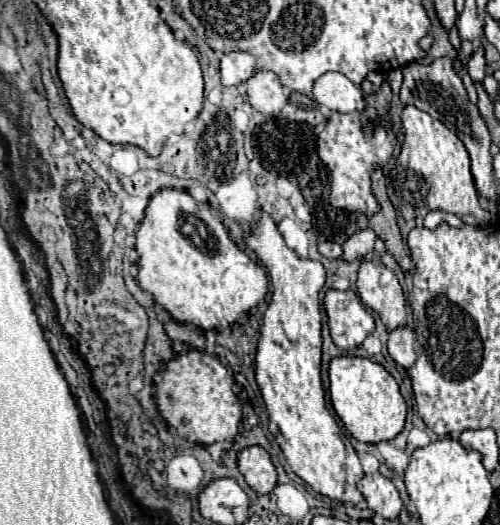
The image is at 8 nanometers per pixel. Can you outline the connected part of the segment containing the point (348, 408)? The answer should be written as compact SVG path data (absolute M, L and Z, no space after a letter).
M351 355L333 357L329 363L329 395L337 417L343 421L345 429L361 443L389 441L399 431L403 431L407 405L399 393L399 385L383 365L371 359Z

